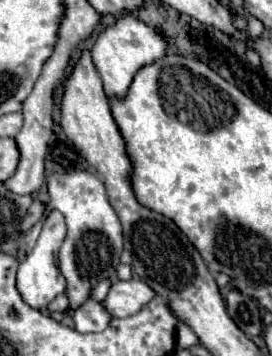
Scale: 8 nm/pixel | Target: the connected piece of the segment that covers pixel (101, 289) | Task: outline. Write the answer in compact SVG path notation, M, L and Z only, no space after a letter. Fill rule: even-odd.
M99 280L99 282L91 288L91 292L89 292L89 300L101 302L101 300L103 300L103 296L107 296L109 286L111 286L111 280Z

